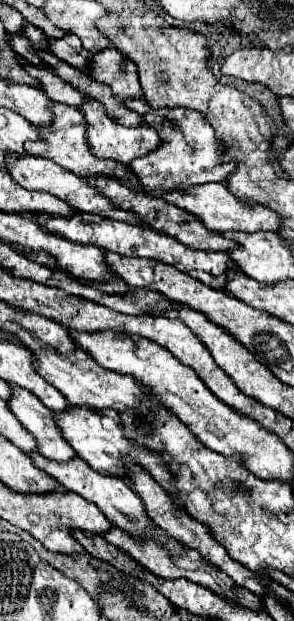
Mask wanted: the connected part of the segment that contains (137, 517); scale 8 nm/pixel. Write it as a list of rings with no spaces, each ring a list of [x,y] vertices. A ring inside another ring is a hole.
[[[30,451],[28,457],[32,457],[32,463],[42,469],[44,473],[48,473],[50,477],[54,477],[56,481],[60,481],[60,485],[64,485],[68,491],[78,493],[80,497],[88,499],[90,503],[94,503],[114,525],[118,525],[120,529],[132,533],[136,539],[144,539],[144,531],[146,527],[152,523],[148,519],[148,515],[144,513],[144,503],[140,501],[140,497],[132,491],[132,487],[120,479],[120,477],[106,477],[104,473],[96,473],[86,461],[82,461],[80,457],[74,457],[72,461],[66,463],[58,463],[52,459],[42,457],[38,451]]]

